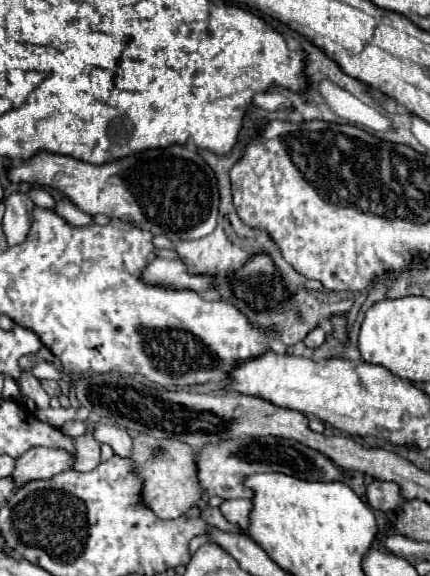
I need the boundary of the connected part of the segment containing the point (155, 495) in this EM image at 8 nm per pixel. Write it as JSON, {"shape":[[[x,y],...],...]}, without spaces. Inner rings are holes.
{"shape":[[[147,434],[133,438],[131,458],[143,476],[143,502],[159,518],[179,518],[205,498],[203,492],[199,492],[199,480],[195,480],[195,452],[197,450],[193,450],[189,444],[183,444],[181,440],[159,440]]]}

